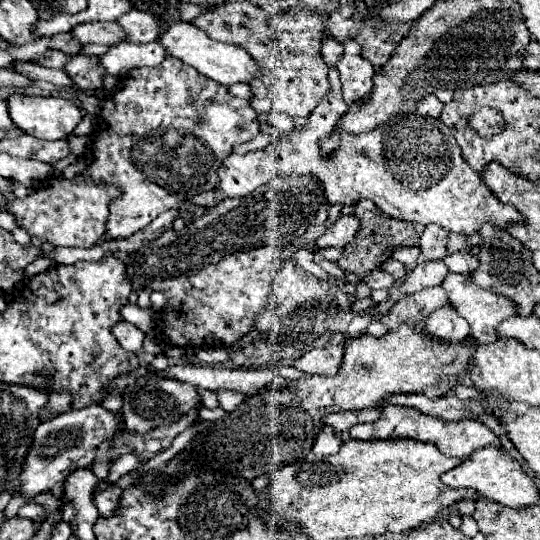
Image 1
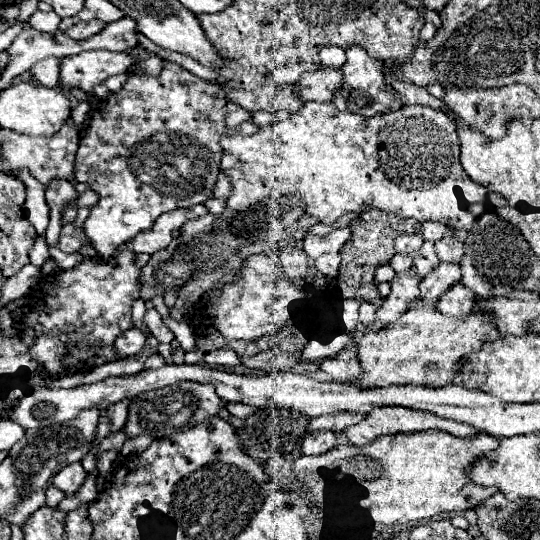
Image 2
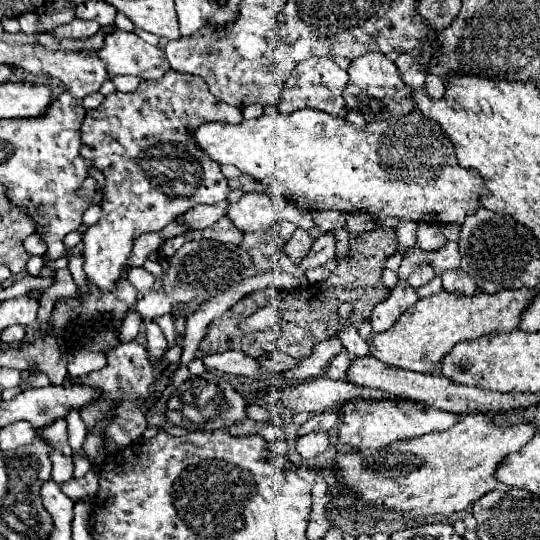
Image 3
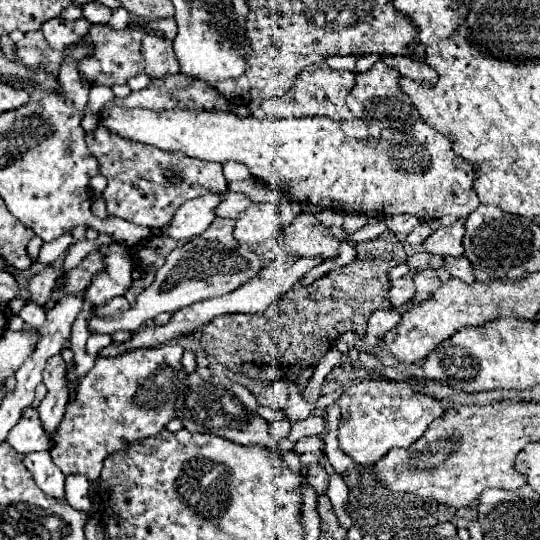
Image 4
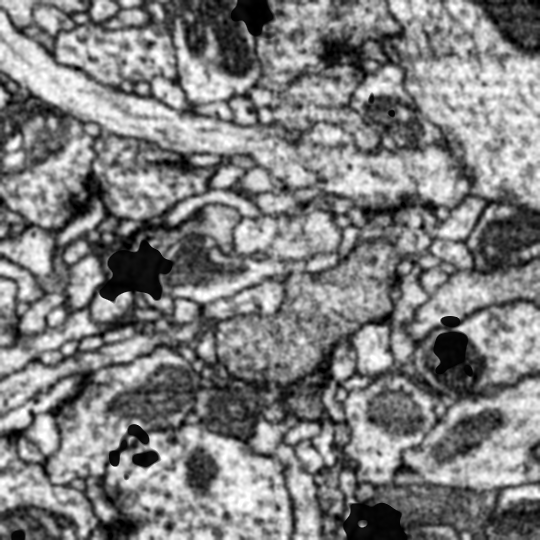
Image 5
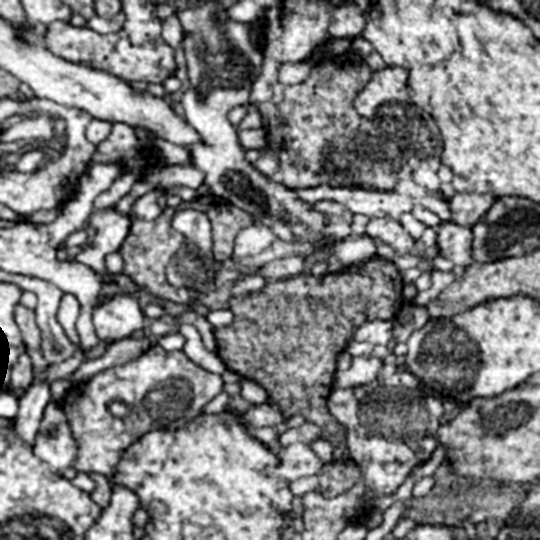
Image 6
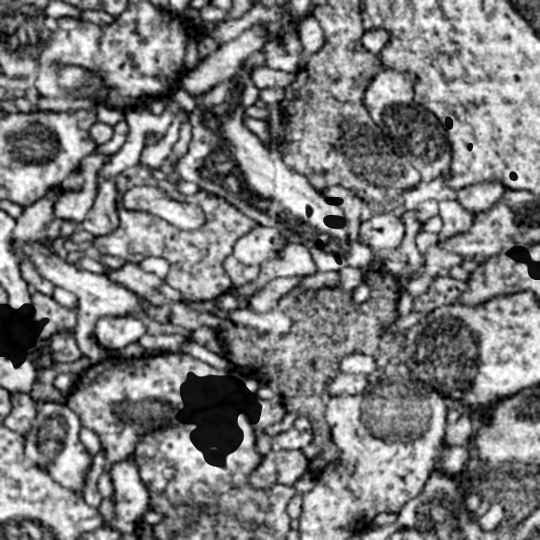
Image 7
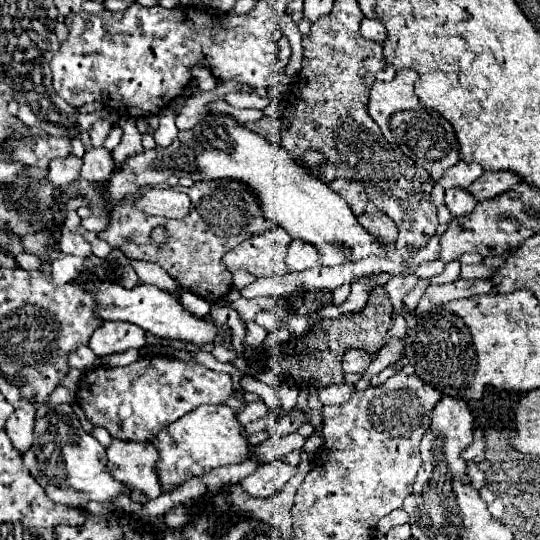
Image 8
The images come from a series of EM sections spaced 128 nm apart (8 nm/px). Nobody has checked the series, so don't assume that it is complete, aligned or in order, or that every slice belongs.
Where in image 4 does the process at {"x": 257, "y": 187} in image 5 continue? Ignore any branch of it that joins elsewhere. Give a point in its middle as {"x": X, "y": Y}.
{"x": 193, "y": 219}

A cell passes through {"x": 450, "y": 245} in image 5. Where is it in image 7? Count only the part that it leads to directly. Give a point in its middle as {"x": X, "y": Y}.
{"x": 457, "y": 219}

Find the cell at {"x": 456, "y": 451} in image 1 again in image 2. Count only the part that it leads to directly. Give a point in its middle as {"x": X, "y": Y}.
{"x": 390, "y": 420}

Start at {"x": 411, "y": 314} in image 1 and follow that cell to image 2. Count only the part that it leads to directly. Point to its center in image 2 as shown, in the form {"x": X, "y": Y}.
{"x": 447, "y": 274}

